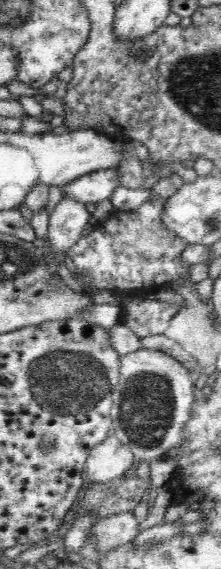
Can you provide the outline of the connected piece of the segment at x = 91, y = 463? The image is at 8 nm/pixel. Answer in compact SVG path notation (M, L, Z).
M111 433L99 445L91 449L85 462L84 475L88 483L114 480L126 473L133 464L131 449Z

